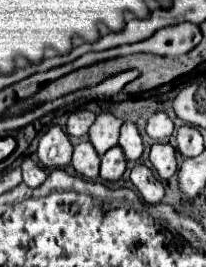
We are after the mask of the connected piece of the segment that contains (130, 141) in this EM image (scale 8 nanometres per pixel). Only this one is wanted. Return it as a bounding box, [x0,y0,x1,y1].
[118,121,144,161]

